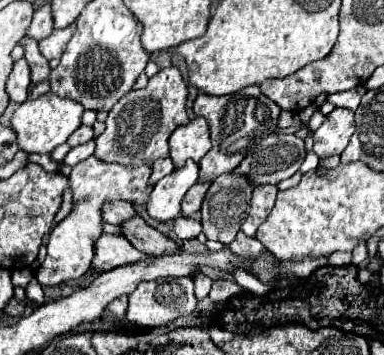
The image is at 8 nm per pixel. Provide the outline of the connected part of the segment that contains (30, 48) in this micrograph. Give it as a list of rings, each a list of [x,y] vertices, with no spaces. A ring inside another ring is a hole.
[[[25,36],[25,38],[19,40],[19,44],[23,46],[23,50],[25,50],[25,60],[27,60],[29,66],[31,66],[31,80],[33,80],[33,84],[39,82],[39,80],[47,80],[51,68],[49,68],[47,58],[43,58],[43,54],[39,52],[39,46],[37,46],[39,42],[33,40],[33,38],[29,38],[29,36]]]

